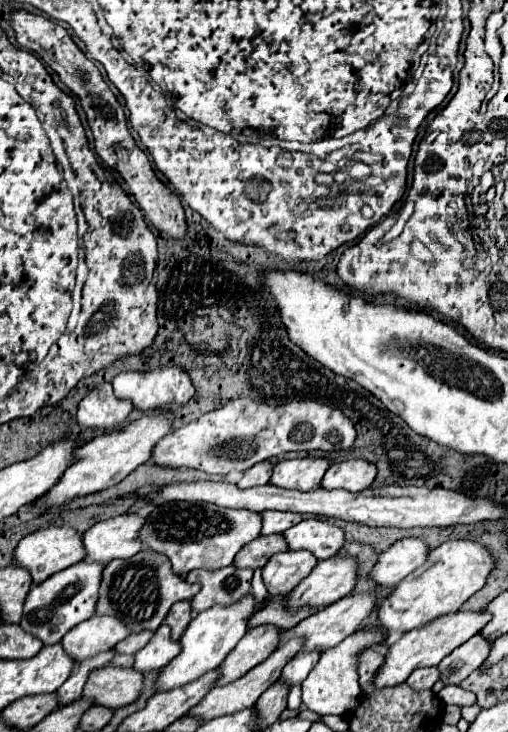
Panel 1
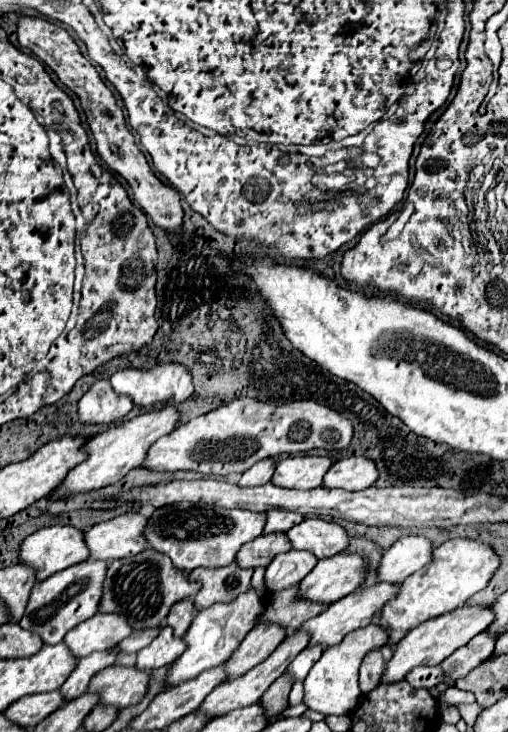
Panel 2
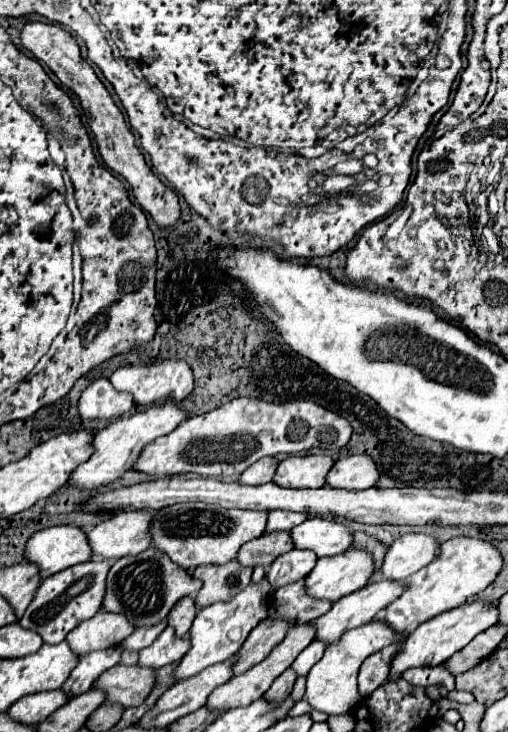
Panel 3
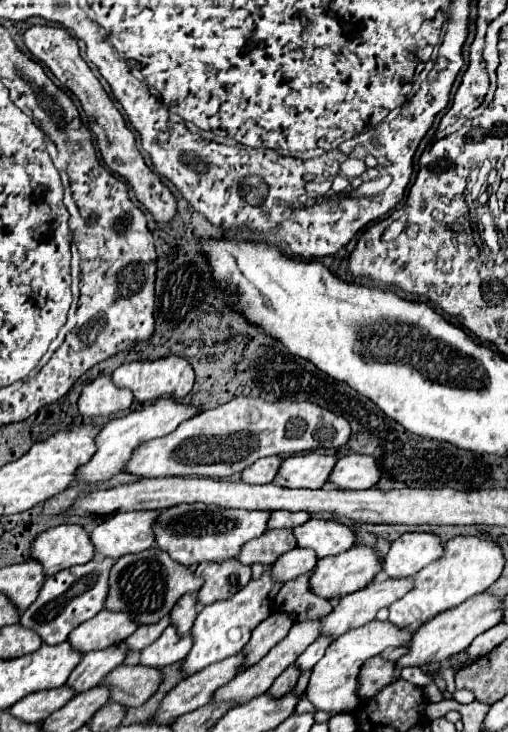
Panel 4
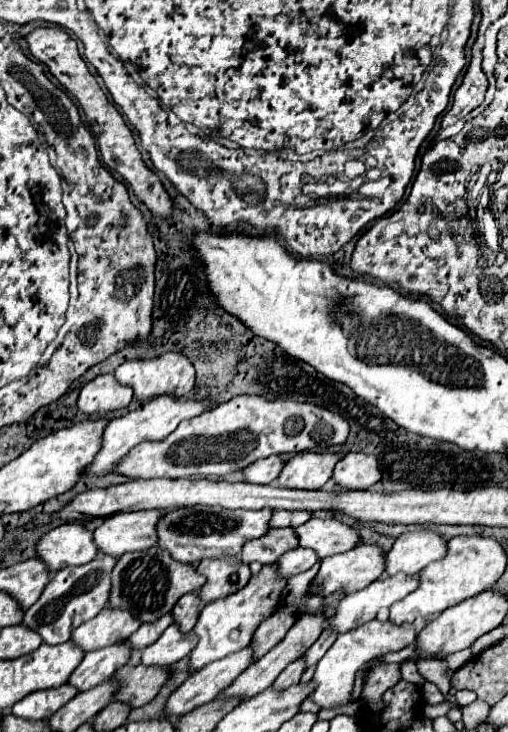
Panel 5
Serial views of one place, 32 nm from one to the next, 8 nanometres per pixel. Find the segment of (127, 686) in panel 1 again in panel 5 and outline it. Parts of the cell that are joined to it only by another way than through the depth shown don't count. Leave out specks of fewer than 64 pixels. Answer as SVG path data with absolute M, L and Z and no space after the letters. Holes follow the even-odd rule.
M124 666L114 674L114 680L122 684L116 694L116 700L126 702L134 708L144 706L156 698L160 688L170 678L170 668L164 666Z

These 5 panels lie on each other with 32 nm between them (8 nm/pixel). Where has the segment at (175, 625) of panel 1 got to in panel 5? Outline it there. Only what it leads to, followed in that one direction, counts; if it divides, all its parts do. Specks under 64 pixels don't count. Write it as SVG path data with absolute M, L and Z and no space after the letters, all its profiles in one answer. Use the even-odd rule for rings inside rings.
M198 592L184 594L184 598L178 600L172 614L174 614L174 622L180 624L182 632L190 632L194 628L194 622L198 620L198 614L200 614L200 610L198 610L200 606L202 606L202 600L200 600Z

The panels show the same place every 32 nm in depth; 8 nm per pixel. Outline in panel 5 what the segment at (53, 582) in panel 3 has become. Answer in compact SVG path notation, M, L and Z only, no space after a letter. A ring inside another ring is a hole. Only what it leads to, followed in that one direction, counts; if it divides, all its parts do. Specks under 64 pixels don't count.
M98 556L84 566L70 566L56 572L42 592L40 600L26 610L24 624L36 630L46 644L62 644L70 640L72 632L86 620L92 620L108 602L110 574L118 560L114 556Z

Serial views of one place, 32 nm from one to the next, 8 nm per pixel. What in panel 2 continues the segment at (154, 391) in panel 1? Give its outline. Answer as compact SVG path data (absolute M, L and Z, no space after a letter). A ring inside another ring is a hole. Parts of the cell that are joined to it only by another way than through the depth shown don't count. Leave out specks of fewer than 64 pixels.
M160 364L160 366L154 366L150 370L140 370L140 368L124 368L124 370L118 370L112 374L110 378L112 382L112 388L118 392L118 394L126 394L134 400L136 406L140 408L152 408L152 406L158 406L158 404L164 404L168 400L186 400L188 396L192 396L194 392L194 386L192 386L192 374L186 366L182 364Z

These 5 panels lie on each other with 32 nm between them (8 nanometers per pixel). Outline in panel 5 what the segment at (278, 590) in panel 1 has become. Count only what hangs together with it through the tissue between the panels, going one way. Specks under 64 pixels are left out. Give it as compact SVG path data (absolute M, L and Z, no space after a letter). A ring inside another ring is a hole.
M294 548L290 552L286 552L284 556L280 556L278 560L278 572L286 578L292 578L300 572L306 572L314 566L314 562L318 560L318 556L314 554L314 550L310 548Z

